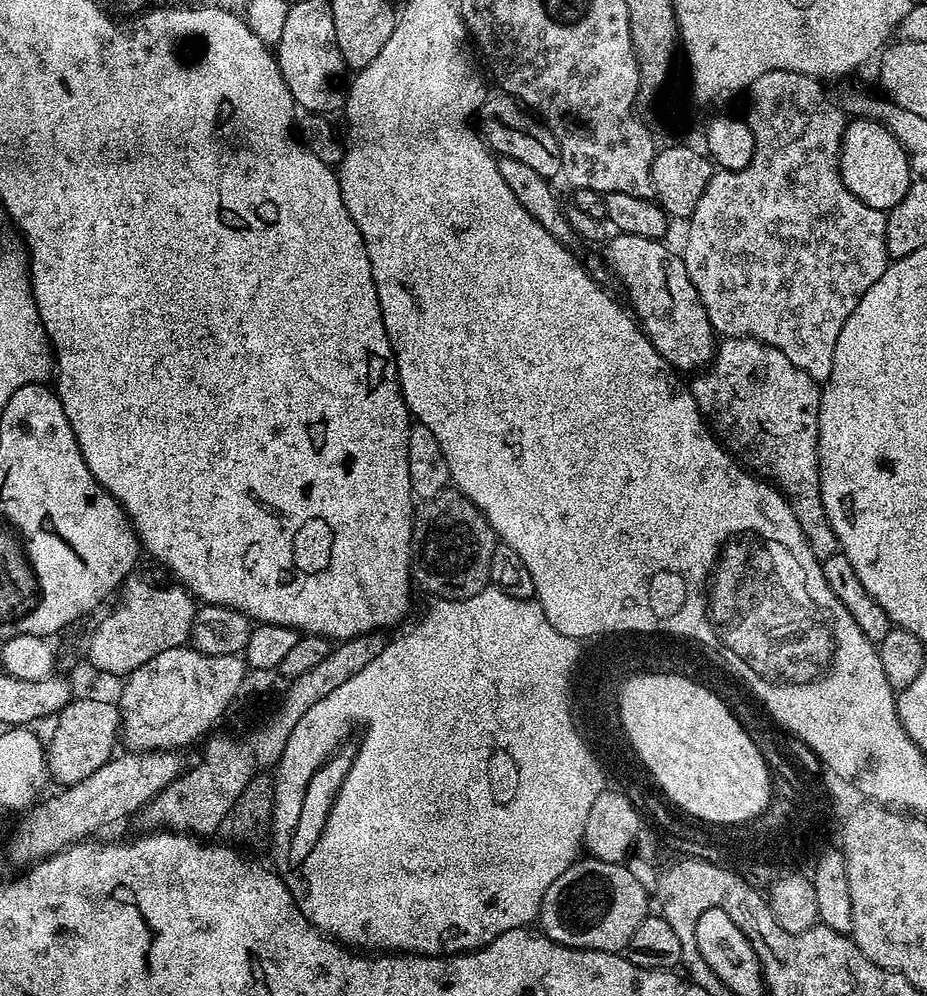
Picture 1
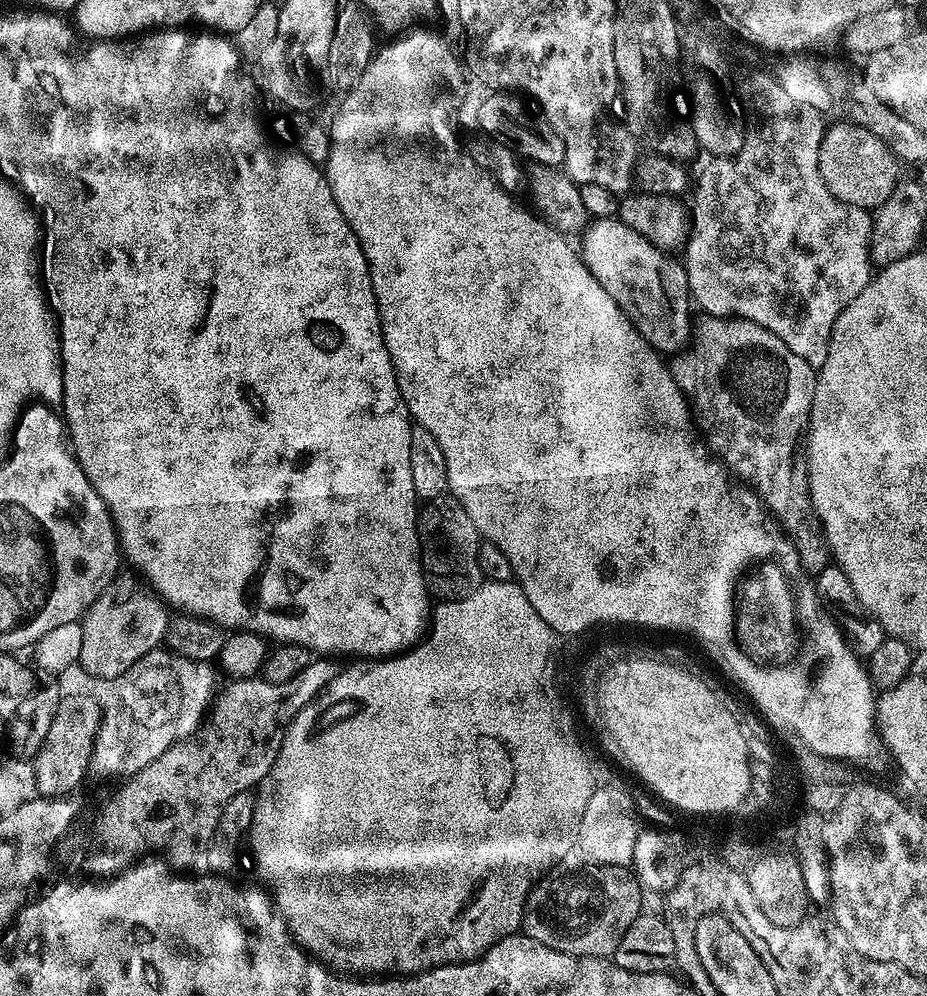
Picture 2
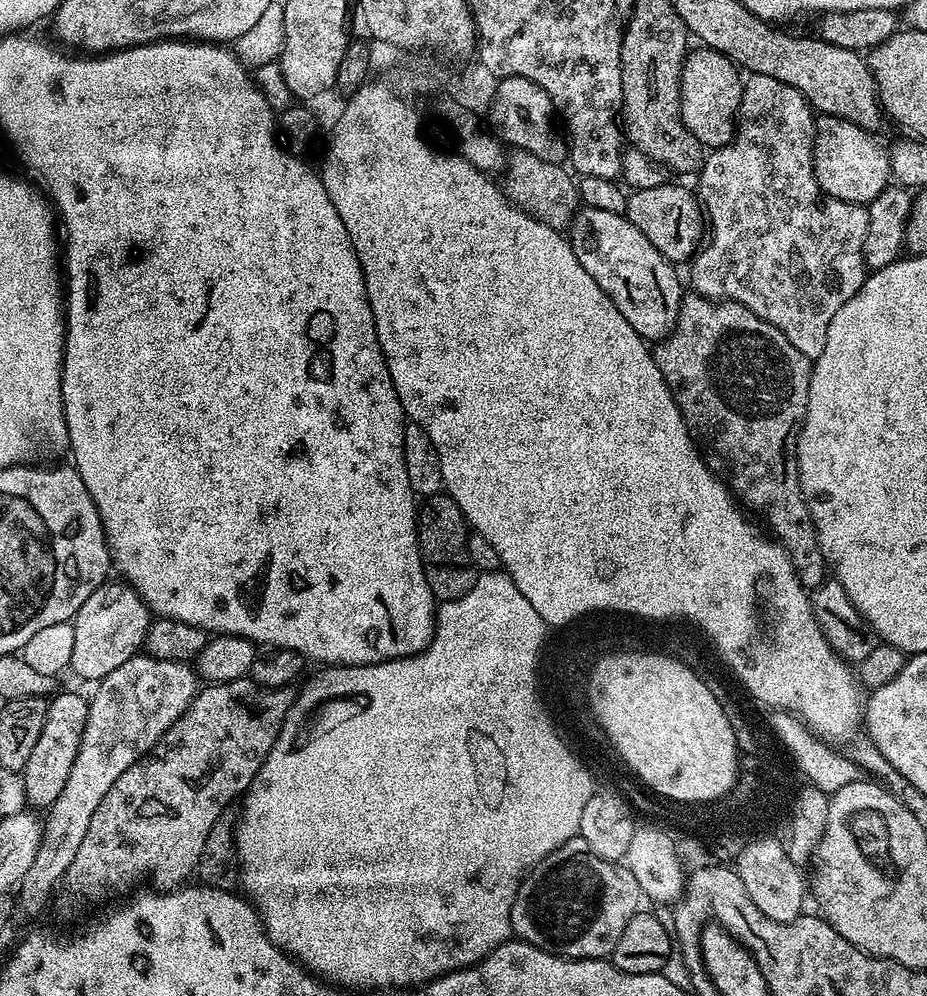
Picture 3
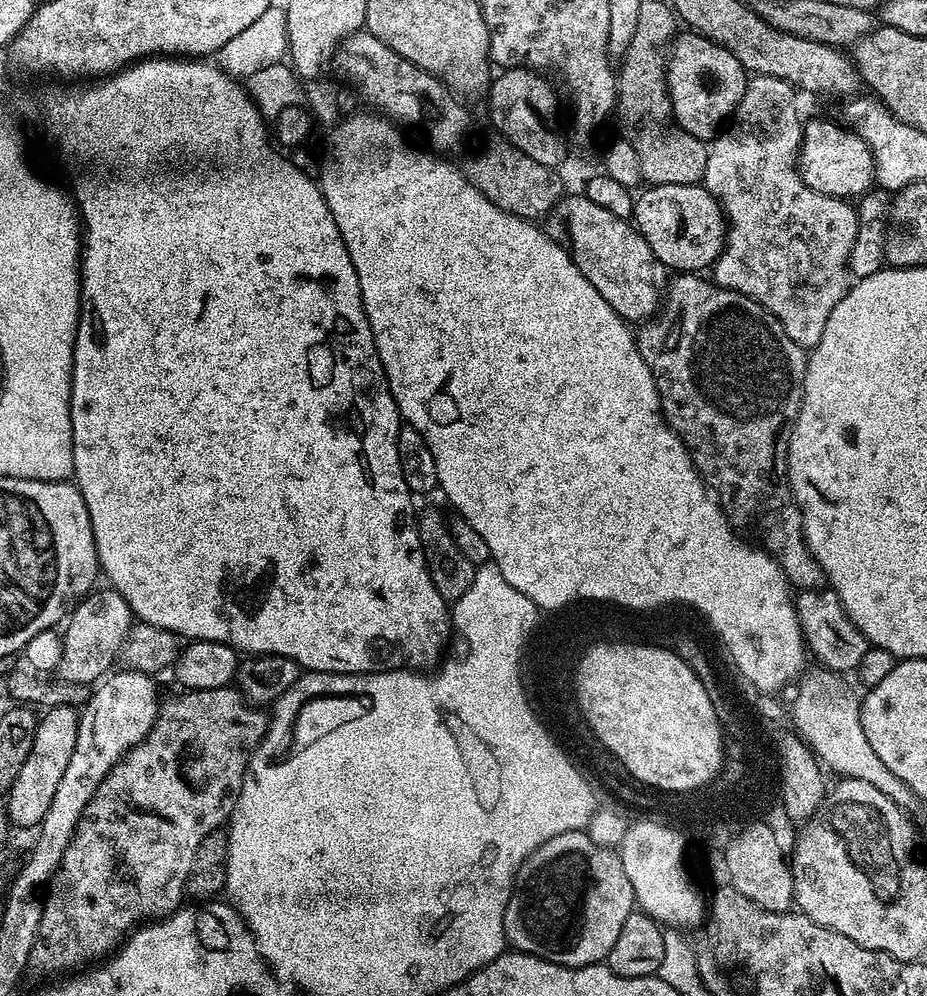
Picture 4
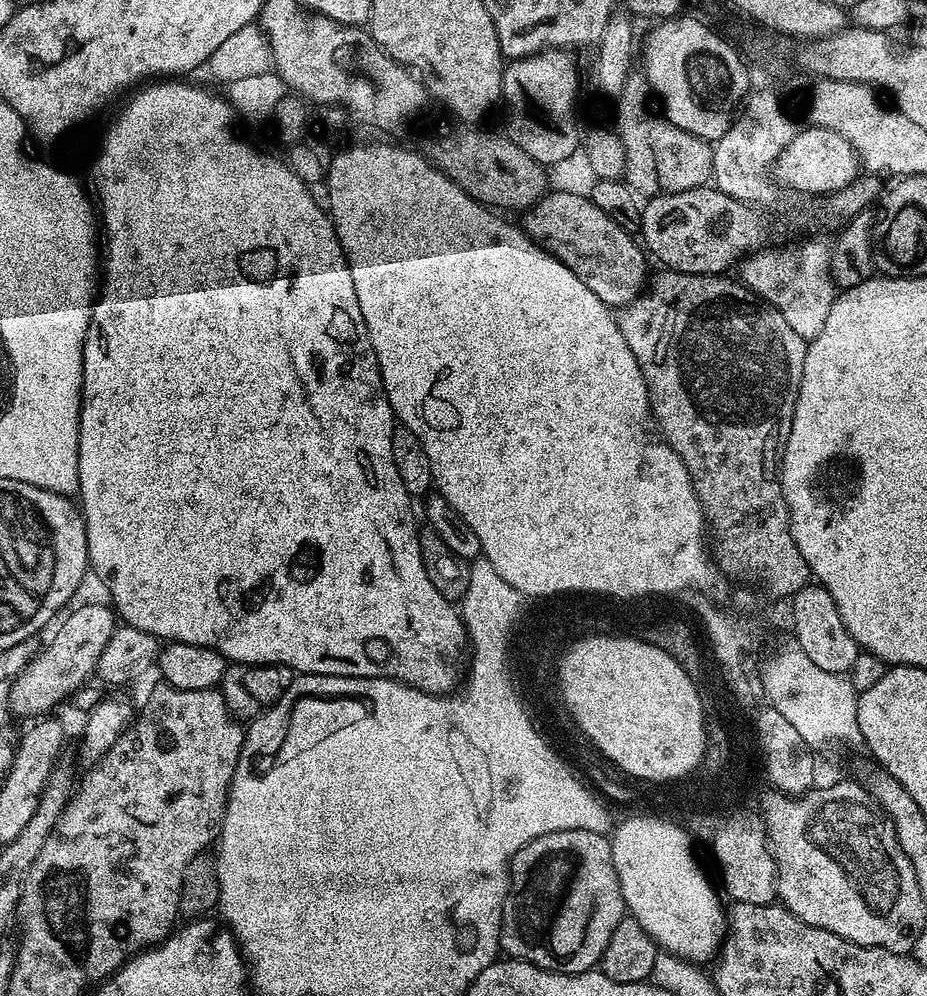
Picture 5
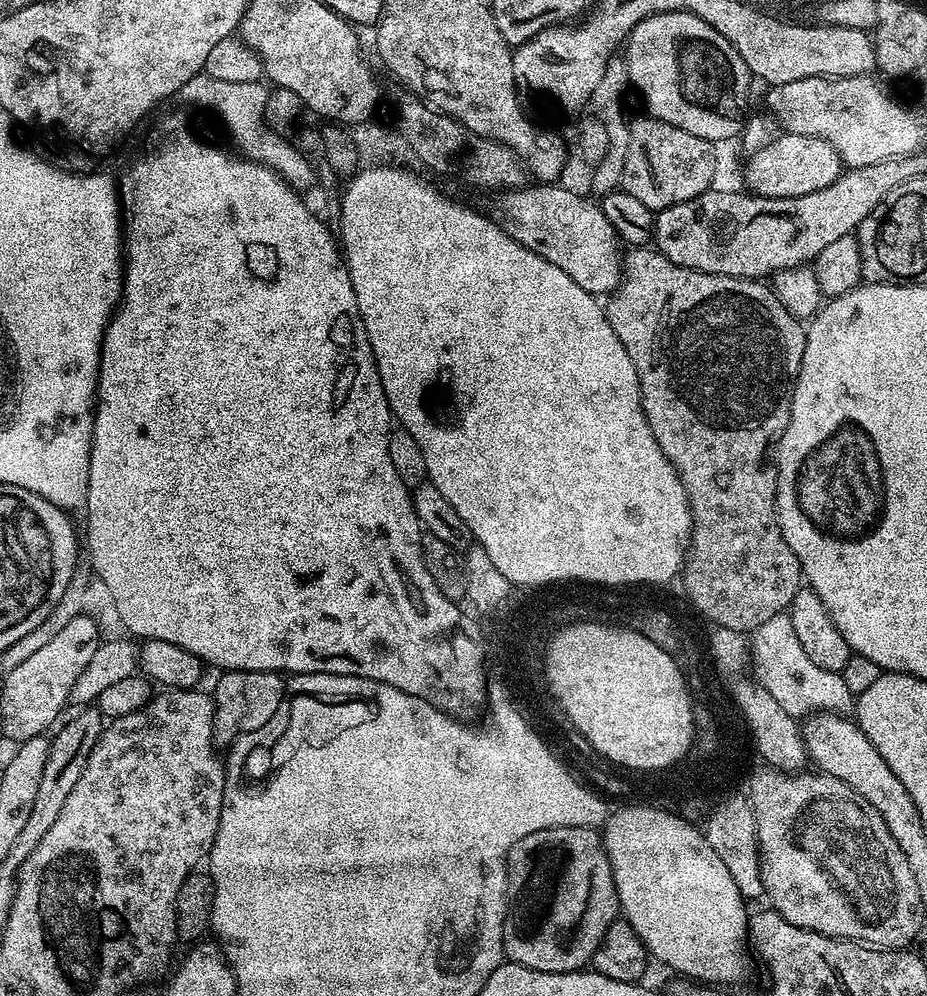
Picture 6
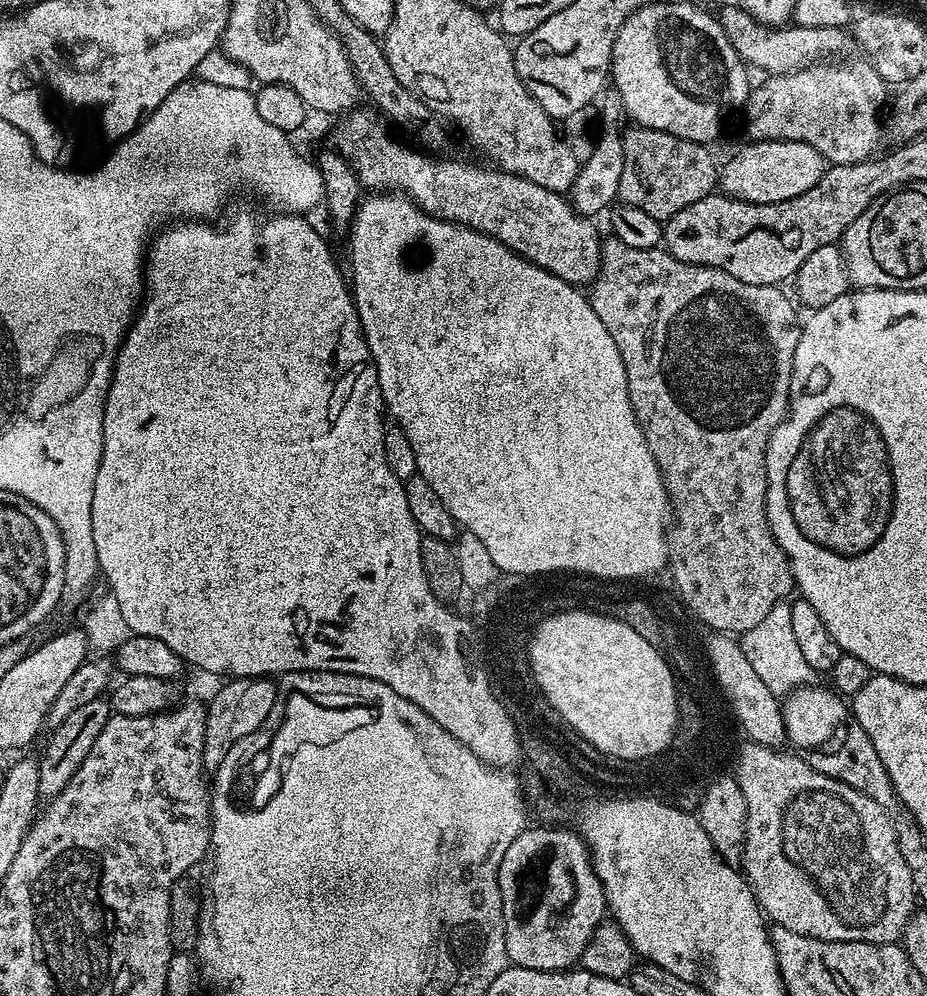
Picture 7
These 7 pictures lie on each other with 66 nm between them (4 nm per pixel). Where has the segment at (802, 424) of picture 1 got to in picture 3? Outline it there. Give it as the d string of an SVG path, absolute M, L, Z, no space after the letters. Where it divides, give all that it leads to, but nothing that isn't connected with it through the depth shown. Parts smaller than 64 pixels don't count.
M699 294L691 295L681 299L676 325L655 345L658 370L662 370L662 378L709 470L724 481L745 509L753 508L764 515L765 522L772 527L771 535L792 559L800 583L808 590L817 588L826 579L826 565L808 503L800 489L794 451L808 405L812 377L809 357L804 356L782 330L758 318L758 314L737 300L710 300Z

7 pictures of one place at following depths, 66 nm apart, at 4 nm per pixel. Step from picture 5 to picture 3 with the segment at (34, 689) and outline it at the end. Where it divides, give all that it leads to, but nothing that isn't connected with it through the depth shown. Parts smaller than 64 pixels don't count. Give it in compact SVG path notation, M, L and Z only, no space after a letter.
M105 582L102 586L98 586L98 590L94 590L94 594L90 594L86 602L82 602L82 606L71 621L74 630L74 648L69 660L70 672L81 676L84 680L92 680L91 682L104 680L106 674L110 674L110 670L118 670L122 662L126 662L144 648L144 638L150 623L150 609L133 588L128 587L127 583L119 583Z

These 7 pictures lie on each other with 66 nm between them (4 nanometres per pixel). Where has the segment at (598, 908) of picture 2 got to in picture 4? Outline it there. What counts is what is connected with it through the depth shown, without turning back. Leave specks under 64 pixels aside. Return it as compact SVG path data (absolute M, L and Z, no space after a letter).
M584 830L558 834L550 838L550 842L542 842L538 850L526 857L517 872L516 887L512 889L504 915L504 938L515 951L567 968L581 968L607 961L626 918L630 918L636 907L634 886L630 886L630 878L626 878L619 855L611 847L594 843Z

